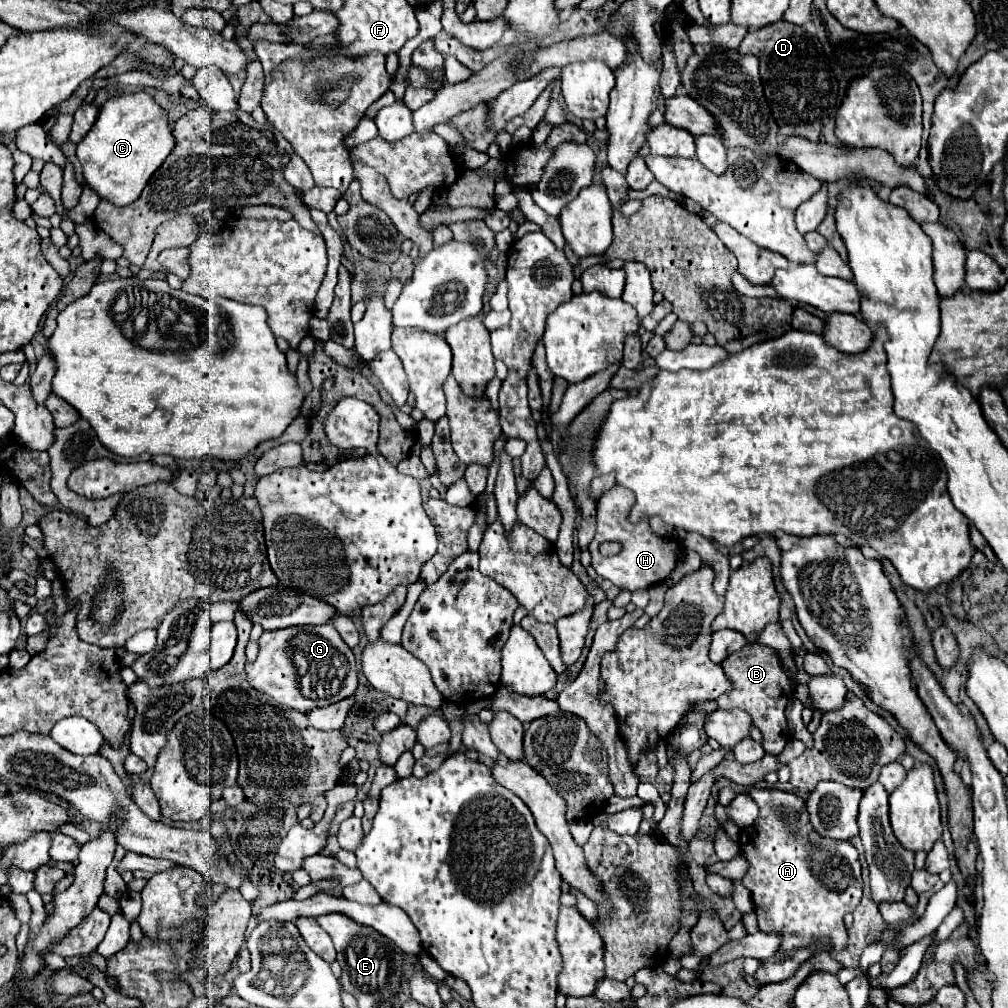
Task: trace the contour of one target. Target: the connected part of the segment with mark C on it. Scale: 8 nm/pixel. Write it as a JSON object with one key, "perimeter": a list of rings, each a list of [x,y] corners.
{"perimeter":[[[145,92],[109,98],[101,110],[97,110],[95,104],[83,104],[73,118],[69,142],[77,144],[87,134],[83,142],[77,144],[77,158],[83,166],[83,178],[87,186],[99,194],[99,198],[113,202],[115,206],[129,206],[135,202],[153,172],[163,164],[175,146],[165,110],[161,110]]]}

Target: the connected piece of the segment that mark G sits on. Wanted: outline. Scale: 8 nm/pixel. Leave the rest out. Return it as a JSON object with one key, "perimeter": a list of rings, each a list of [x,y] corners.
{"perimeter":[[[331,624],[267,630],[261,634],[259,644],[261,644],[261,650],[257,660],[245,666],[247,680],[255,690],[269,694],[281,706],[289,706],[299,712],[311,712],[317,706],[329,706],[343,698],[349,698],[357,690],[357,662],[355,662],[353,650],[341,640],[339,632]]]}

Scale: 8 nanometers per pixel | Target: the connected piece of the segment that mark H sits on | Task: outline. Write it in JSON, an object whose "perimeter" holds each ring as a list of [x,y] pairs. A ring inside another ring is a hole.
{"perimeter":[[[615,484],[611,490],[607,490],[597,502],[597,532],[589,544],[589,550],[593,556],[593,568],[599,572],[599,576],[611,580],[621,590],[631,590],[631,592],[643,590],[643,588],[649,588],[651,584],[667,580],[681,556],[679,542],[675,542],[675,538],[669,538],[669,536],[667,538],[657,536],[651,530],[649,520],[629,522],[629,512],[633,504],[635,504],[633,492],[623,488],[621,484]],[[603,542],[619,542],[623,550],[617,556],[603,558],[599,554],[599,546]]]}

